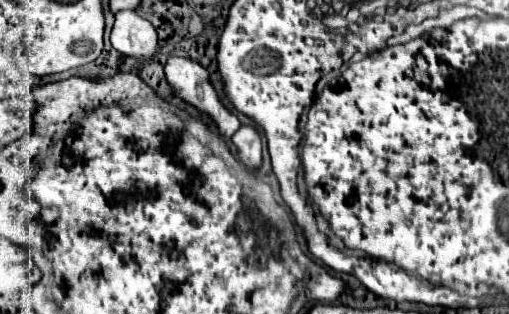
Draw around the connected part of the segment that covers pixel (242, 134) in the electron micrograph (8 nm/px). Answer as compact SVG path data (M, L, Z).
M241 126L233 134L233 144L239 150L239 160L249 166L257 168L261 164L261 134L253 126Z

